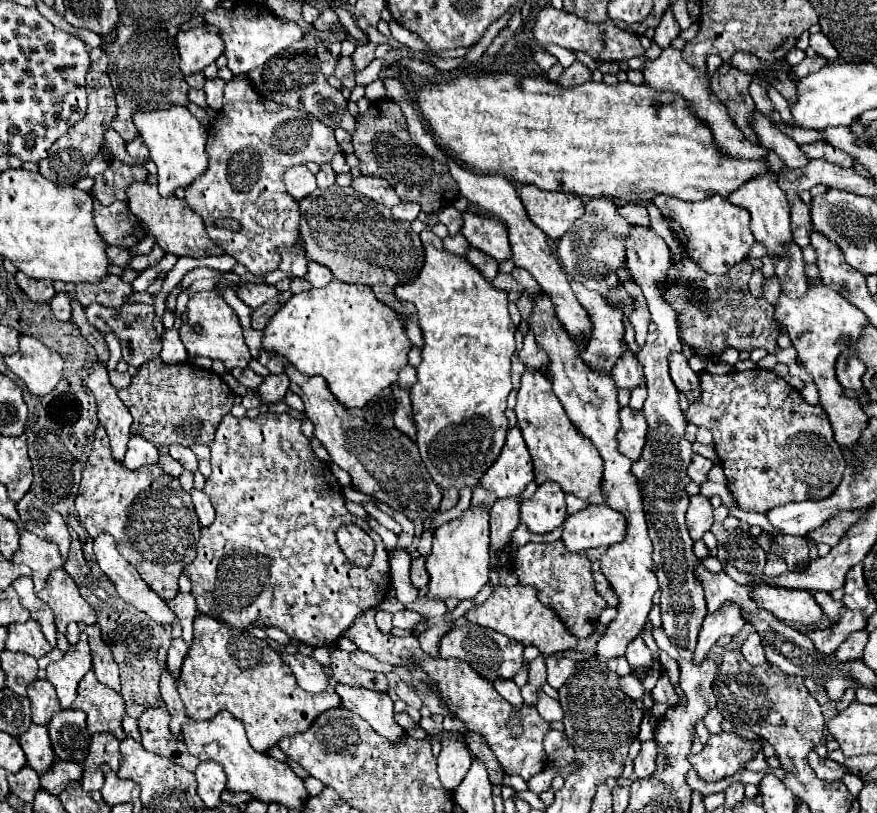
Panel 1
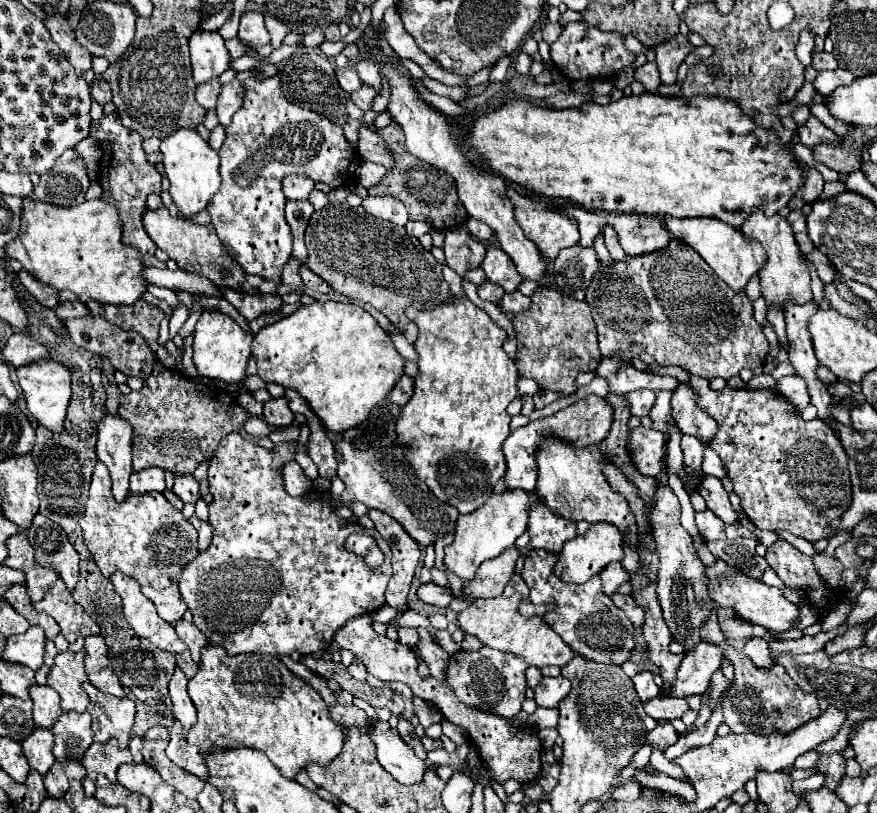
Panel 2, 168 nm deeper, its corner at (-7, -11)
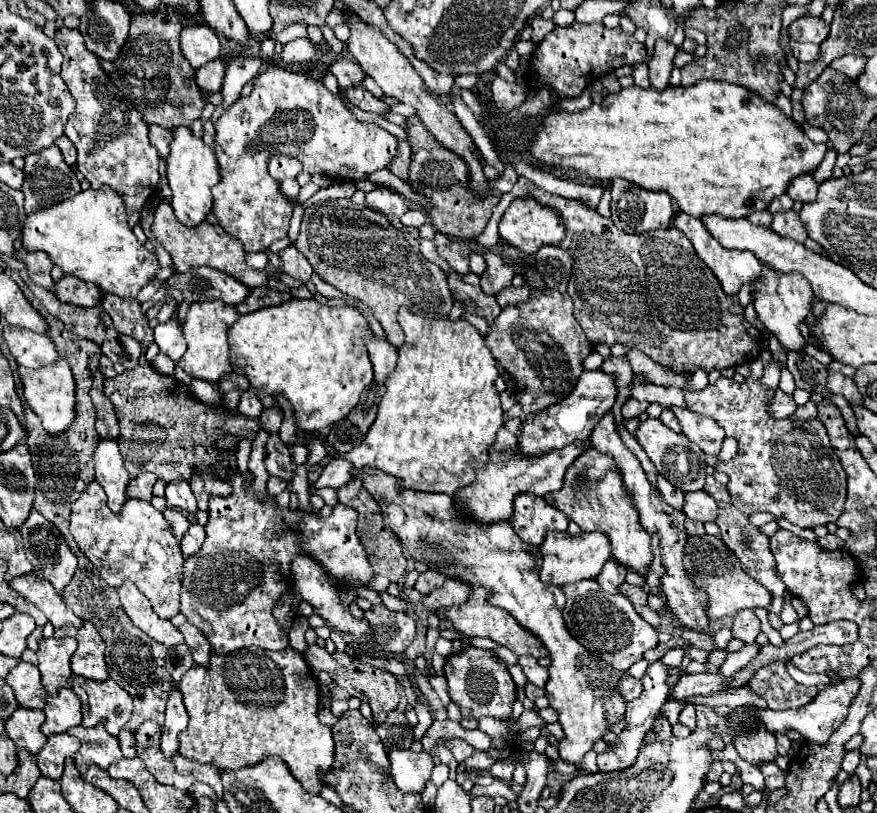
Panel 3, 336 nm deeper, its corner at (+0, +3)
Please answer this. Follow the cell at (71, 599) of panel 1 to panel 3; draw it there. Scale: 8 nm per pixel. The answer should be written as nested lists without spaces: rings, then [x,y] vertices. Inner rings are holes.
[[[29,572],[29,574],[23,574],[15,580],[11,580],[9,586],[15,592],[19,592],[23,598],[27,598],[31,604],[35,604],[47,616],[47,620],[53,624],[55,630],[61,628],[61,626],[67,626],[67,624],[75,626],[75,628],[81,628],[83,620],[77,618],[65,606],[63,598],[53,590],[53,586],[47,580],[43,580],[43,578],[35,576],[33,572]]]

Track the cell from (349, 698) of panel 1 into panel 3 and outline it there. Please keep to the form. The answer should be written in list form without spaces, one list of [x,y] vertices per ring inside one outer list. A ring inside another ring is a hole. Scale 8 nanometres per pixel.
[[[391,750],[389,760],[391,760],[395,786],[405,794],[407,792],[423,794],[425,784],[429,782],[435,766],[431,754],[423,754],[423,752],[415,754],[411,750]]]

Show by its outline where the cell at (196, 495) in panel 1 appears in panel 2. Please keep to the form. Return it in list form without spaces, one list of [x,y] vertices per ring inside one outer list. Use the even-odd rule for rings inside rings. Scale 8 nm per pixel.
[[[196,514],[190,518],[190,522],[198,530],[198,550],[204,552],[212,542],[212,524],[208,520],[200,520]]]

